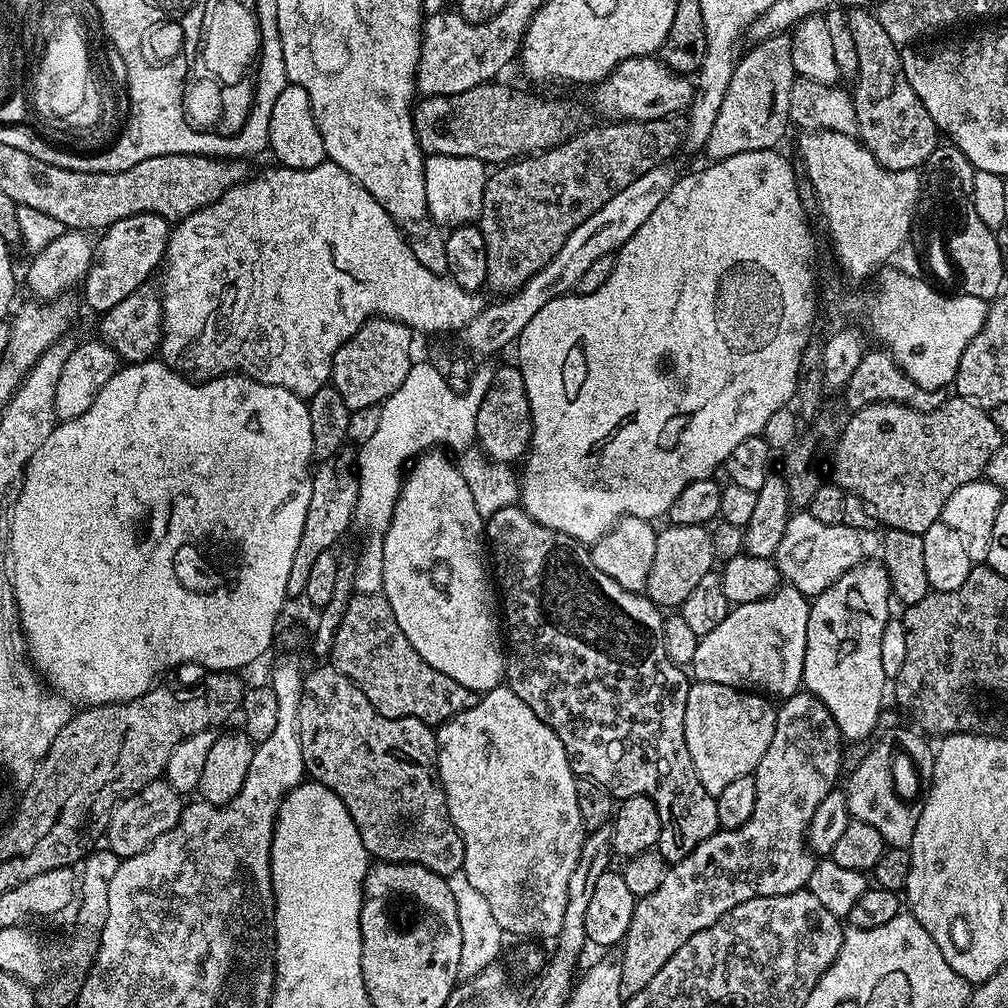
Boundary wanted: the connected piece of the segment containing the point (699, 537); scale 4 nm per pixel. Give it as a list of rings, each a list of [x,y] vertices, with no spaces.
[[[669,523],[667,527],[664,529],[661,527],[656,533],[654,566],[650,566],[650,578],[648,579],[646,595],[657,608],[676,610],[686,602],[686,598],[690,598],[691,592],[694,591],[694,586],[698,586],[698,582],[702,582],[702,578],[706,578],[706,574],[713,571],[714,565],[712,563],[716,564],[718,559],[713,533],[705,525]]]

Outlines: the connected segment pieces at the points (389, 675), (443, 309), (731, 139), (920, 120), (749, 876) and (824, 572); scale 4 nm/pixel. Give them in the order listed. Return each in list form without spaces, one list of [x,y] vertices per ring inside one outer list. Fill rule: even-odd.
[[[355,593],[339,623],[330,653],[331,665],[345,674],[366,695],[383,717],[416,717],[439,726],[477,704],[479,693],[455,682],[432,666],[414,649],[398,626],[394,610],[383,593]]]
[[[325,162],[313,168],[275,167],[268,168],[257,176],[256,173],[249,175],[241,184],[235,184],[230,190],[226,190],[222,198],[190,214],[169,231],[162,271],[159,273],[160,284],[158,283],[158,295],[162,306],[158,356],[167,368],[172,368],[180,375],[189,378],[239,374],[270,386],[282,386],[295,396],[309,398],[331,381],[334,354],[349,338],[358,334],[358,330],[367,320],[373,318],[400,320],[416,334],[459,333],[486,307],[483,295],[462,290],[462,286],[455,284],[447,275],[436,276],[422,266],[416,257],[415,247],[404,241],[405,233],[392,221],[390,214],[386,214],[380,203],[357,180],[350,178],[350,174],[342,170],[342,166]]]
[[[788,34],[772,36],[761,40],[743,53],[736,62],[736,69],[726,88],[726,98],[714,130],[703,151],[709,161],[725,160],[734,154],[746,154],[754,150],[775,149],[790,125],[790,94],[798,77],[792,57],[792,37]]]
[[[864,8],[848,12],[850,35],[858,50],[858,74],[854,77],[850,95],[858,118],[858,139],[874,154],[883,168],[891,172],[919,169],[924,166],[931,152],[938,145],[938,129],[934,118],[926,114],[922,98],[914,94],[910,78],[902,66],[901,49],[886,34],[882,22],[878,22],[875,11]]]
[[[807,690],[796,691],[777,707],[774,738],[770,742],[770,746],[766,746],[766,754],[762,754],[762,762],[758,762],[754,773],[758,786],[758,802],[754,802],[754,814],[750,818],[750,822],[746,822],[737,828],[717,830],[710,838],[706,838],[706,842],[702,842],[690,854],[686,854],[686,858],[682,858],[682,862],[669,867],[666,878],[662,880],[662,886],[658,886],[658,890],[654,890],[654,894],[648,894],[637,899],[634,906],[634,918],[630,918],[628,932],[624,935],[622,941],[624,953],[619,953],[618,956],[622,966],[621,996],[627,998],[638,994],[638,990],[642,990],[646,986],[646,982],[650,982],[650,978],[654,978],[654,974],[658,974],[658,970],[662,970],[662,966],[666,966],[666,962],[670,958],[674,958],[674,954],[678,954],[678,950],[682,950],[682,946],[686,946],[686,942],[690,938],[694,938],[694,934],[714,926],[714,922],[718,922],[718,918],[722,918],[730,910],[734,910],[734,906],[738,906],[742,902],[750,902],[750,898],[803,892],[807,889],[810,876],[814,874],[818,863],[817,857],[812,849],[808,847],[808,824],[814,818],[814,810],[818,810],[820,800],[826,798],[826,794],[830,794],[837,787],[836,779],[840,776],[840,744],[842,745],[842,737],[834,718],[830,714],[830,710],[826,710],[826,706],[822,701],[817,696],[813,696],[811,692]]]
[[[800,510],[789,515],[786,534],[778,544],[774,557],[776,568],[785,581],[799,590],[807,598],[815,598],[825,592],[842,574],[865,559],[861,533],[845,523],[823,525],[811,516],[808,510]]]

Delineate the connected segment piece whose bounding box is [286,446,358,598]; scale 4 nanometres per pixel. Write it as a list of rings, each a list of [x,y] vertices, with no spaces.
[[[343,446],[334,451],[332,457],[315,465],[310,507],[306,509],[306,526],[302,526],[302,538],[298,541],[298,550],[294,550],[290,579],[286,581],[286,594],[289,598],[303,597],[314,562],[322,553],[333,551],[337,547],[335,544],[347,534],[348,527],[353,527],[358,502],[358,469],[355,462],[356,452],[351,447]]]

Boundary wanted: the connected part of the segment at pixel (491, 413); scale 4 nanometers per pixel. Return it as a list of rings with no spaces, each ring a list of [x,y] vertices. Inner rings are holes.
[[[497,367],[492,373],[490,386],[482,398],[482,406],[478,406],[475,443],[479,451],[489,460],[497,464],[511,465],[512,460],[519,461],[527,453],[531,437],[530,402],[526,398],[526,386],[522,382],[519,367],[500,369]]]

